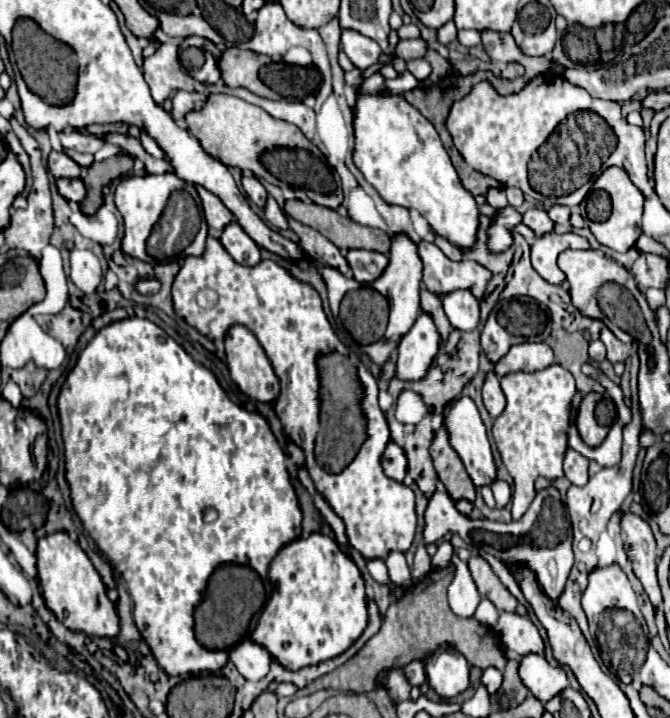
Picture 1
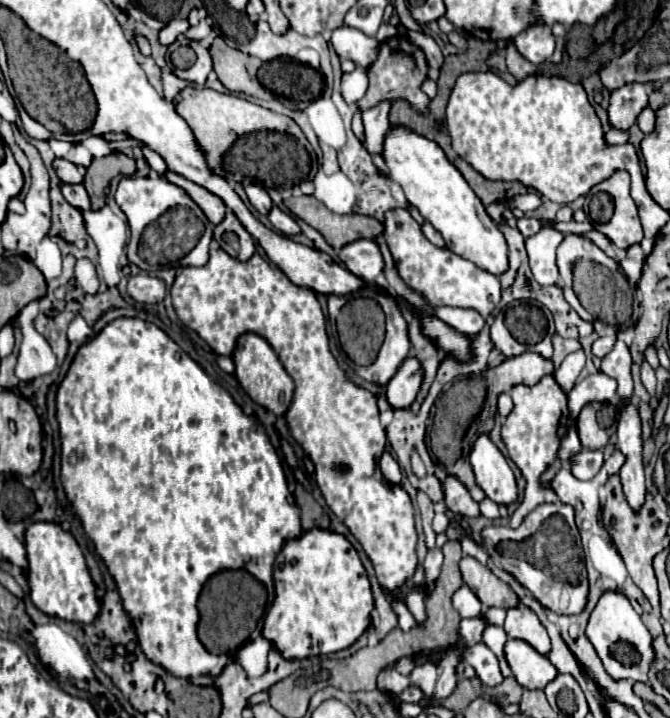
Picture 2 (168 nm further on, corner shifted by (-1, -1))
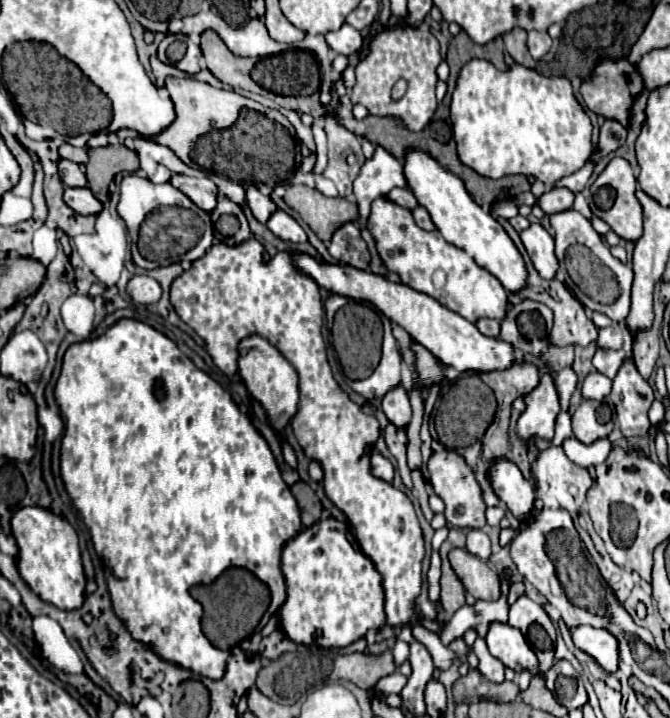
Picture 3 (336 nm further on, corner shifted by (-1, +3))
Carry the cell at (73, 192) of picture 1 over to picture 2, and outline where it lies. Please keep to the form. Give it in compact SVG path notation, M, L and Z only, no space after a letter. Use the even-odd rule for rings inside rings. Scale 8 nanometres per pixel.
M63 185L61 189L63 189L63 197L73 207L77 207L79 211L89 209L89 197L87 197L87 191L83 189L83 185Z

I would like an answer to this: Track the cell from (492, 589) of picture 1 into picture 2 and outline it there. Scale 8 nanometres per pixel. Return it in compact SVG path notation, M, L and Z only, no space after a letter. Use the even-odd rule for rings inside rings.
M463 557L459 561L459 569L463 575L465 585L479 597L479 601L485 607L503 607L503 609L513 609L519 605L519 597L515 591L497 579L489 567L481 565L473 557Z

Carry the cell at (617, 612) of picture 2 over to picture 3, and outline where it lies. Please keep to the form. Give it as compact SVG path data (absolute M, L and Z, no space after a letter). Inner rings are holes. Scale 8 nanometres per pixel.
M579 625L571 631L573 643L583 653L591 655L605 671L617 669L617 641L607 633L607 629L591 629L587 625Z

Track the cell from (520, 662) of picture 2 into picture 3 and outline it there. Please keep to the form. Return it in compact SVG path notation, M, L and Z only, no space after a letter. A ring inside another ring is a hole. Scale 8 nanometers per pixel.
M493 621L487 629L485 641L487 641L489 653L499 657L505 667L511 667L517 673L521 673L523 669L531 669L533 675L539 675L537 657L527 645L527 639L519 629L507 623Z

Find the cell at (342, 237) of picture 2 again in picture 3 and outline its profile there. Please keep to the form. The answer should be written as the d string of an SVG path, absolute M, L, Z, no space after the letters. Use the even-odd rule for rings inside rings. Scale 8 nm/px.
M291 185L283 199L323 243L331 241L331 233L335 233L339 225L355 221L357 217L355 199L325 197L307 185Z

